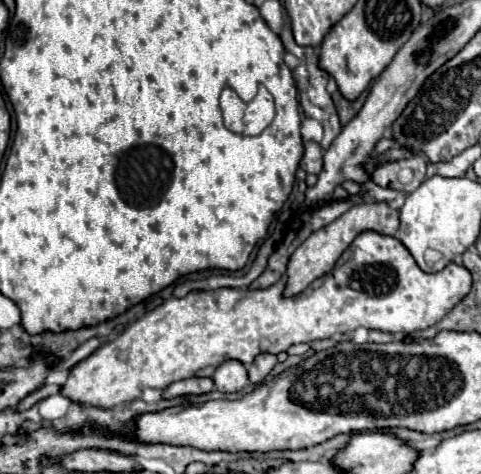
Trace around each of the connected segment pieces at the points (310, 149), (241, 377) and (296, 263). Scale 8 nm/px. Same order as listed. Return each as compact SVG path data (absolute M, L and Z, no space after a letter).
M309 141L305 143L305 155L301 159L301 169L307 173L321 173L323 169L323 149L319 147L319 143Z
M225 361L215 369L213 381L219 391L235 393L235 391L241 391L249 383L249 377L241 361Z
M373 201L373 203L359 203L353 205L351 209L347 209L341 217L337 217L333 223L325 225L323 229L311 233L299 247L297 251L291 255L289 265L287 265L287 287L285 287L285 295L297 295L301 291L305 291L305 287L315 281L317 277L329 273L335 265L335 261L341 257L341 253L351 245L351 241L361 233L361 231L377 231L377 233L385 233L385 235L395 235L399 229L399 211L393 209L389 203L383 201Z

